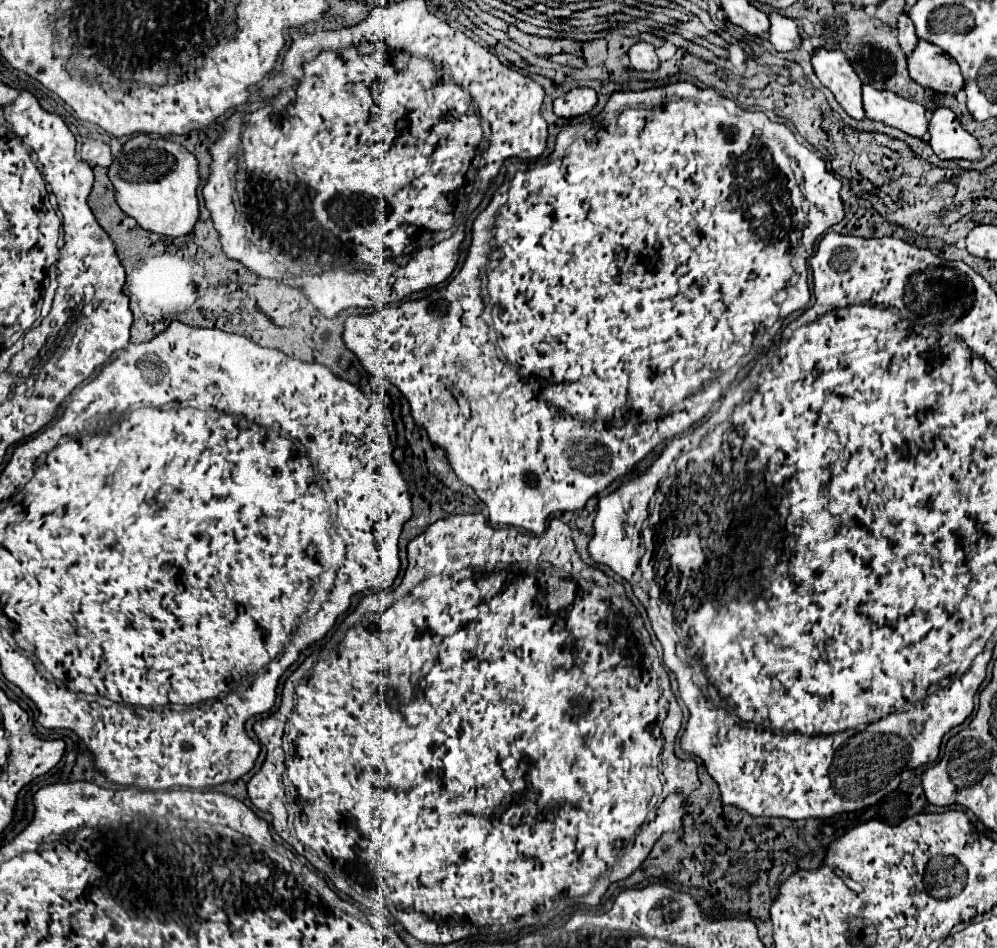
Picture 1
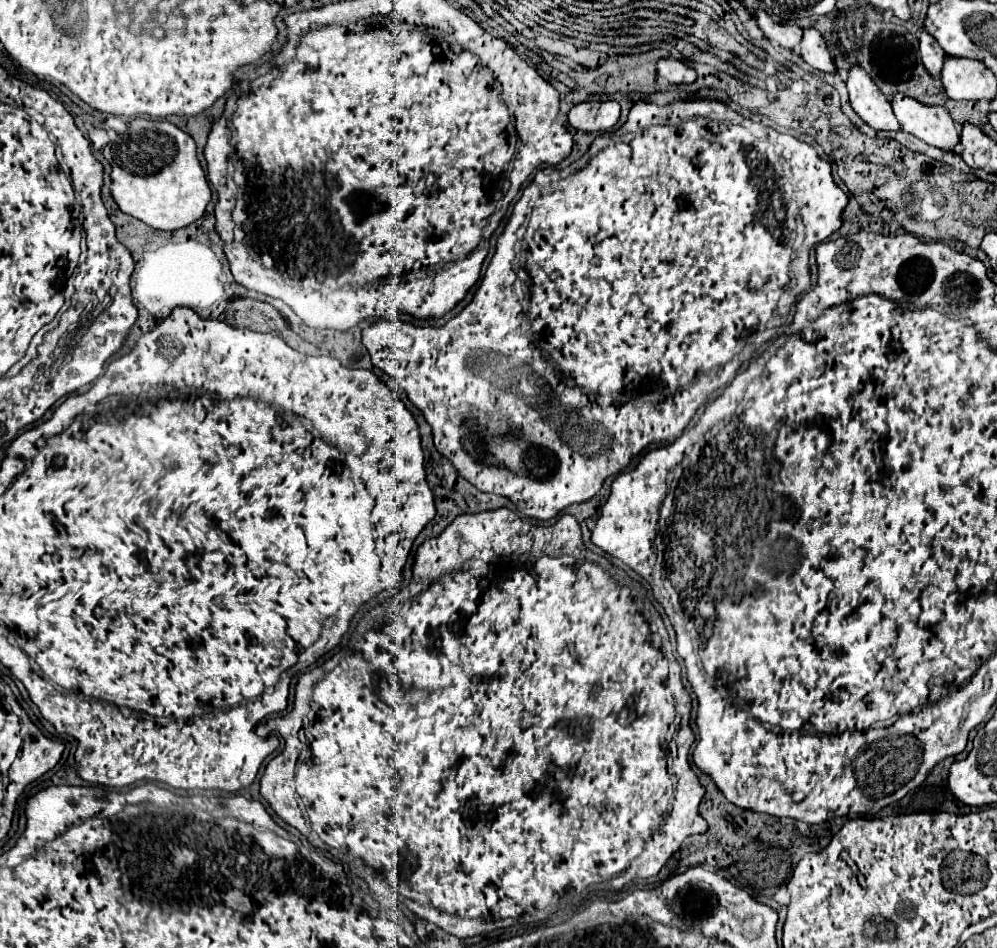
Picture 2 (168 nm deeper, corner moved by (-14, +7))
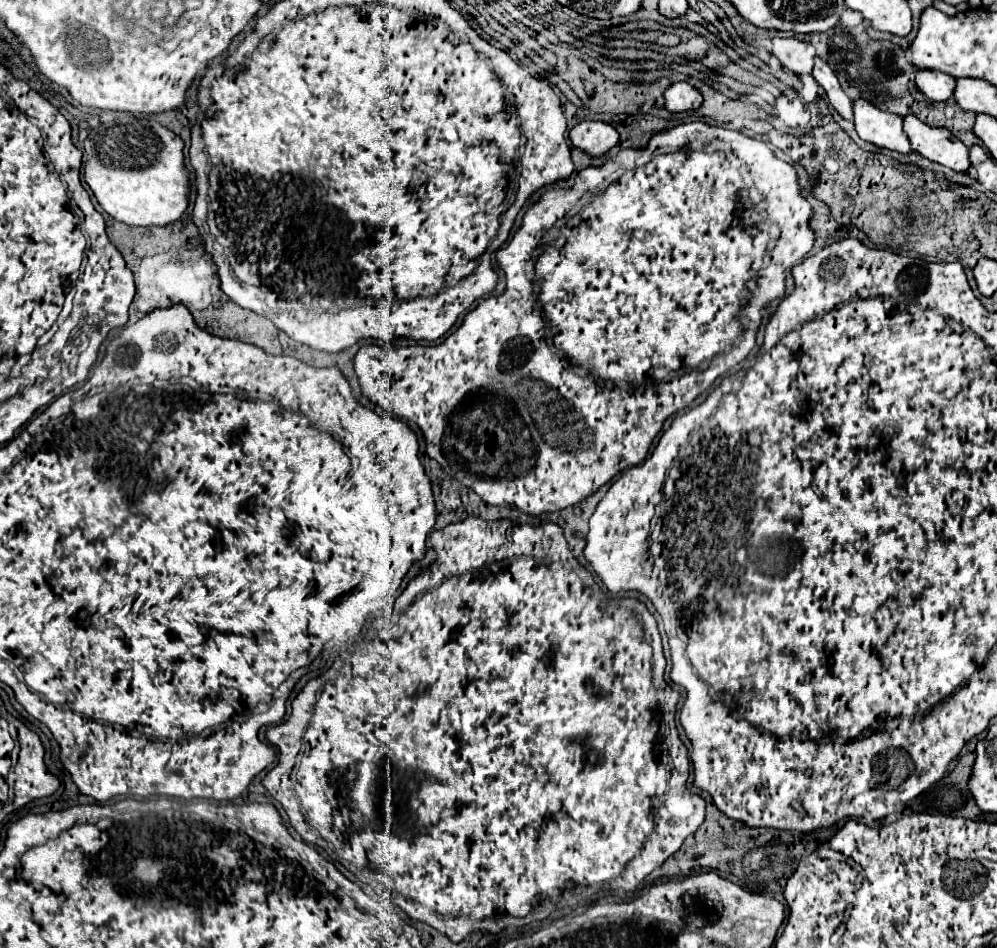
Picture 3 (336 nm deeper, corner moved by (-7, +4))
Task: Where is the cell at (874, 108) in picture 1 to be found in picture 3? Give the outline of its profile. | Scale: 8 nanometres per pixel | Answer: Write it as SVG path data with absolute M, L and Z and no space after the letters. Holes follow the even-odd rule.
M908 114L904 116L904 132L912 144L912 150L922 154L924 158L956 172L968 170L968 146L948 128L928 126L914 114Z

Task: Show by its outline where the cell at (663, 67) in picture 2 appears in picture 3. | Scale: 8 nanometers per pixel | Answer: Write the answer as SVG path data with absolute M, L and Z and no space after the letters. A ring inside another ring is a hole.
M672 82L664 90L664 100L668 112L684 112L698 108L702 104L702 94L688 82Z

